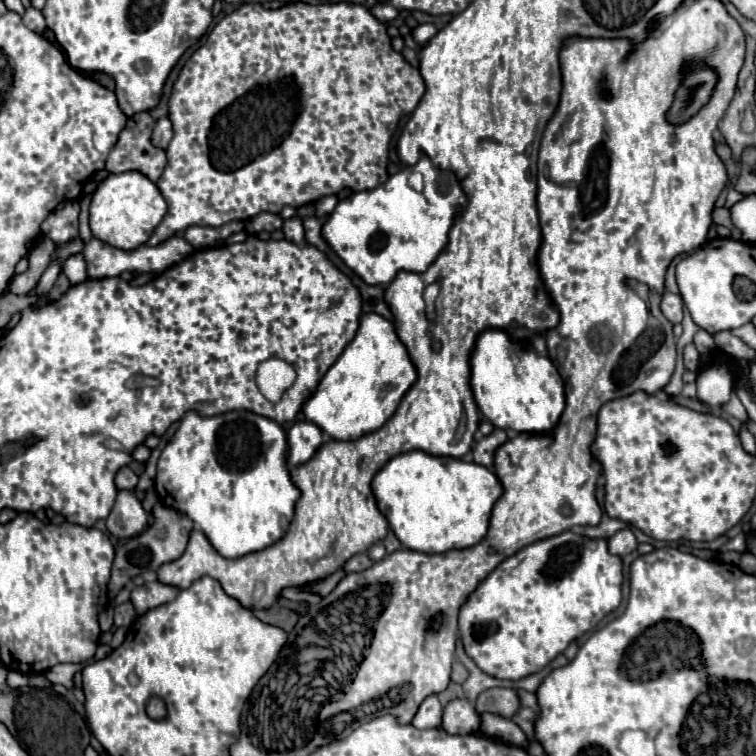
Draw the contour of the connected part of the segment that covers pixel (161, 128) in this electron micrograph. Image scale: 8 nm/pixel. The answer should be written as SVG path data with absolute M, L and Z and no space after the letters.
M162 117L162 119L158 119L158 121L156 121L156 125L154 125L152 143L154 143L158 149L166 151L166 149L168 149L170 139L172 139L172 123L170 123L170 119L168 119L168 117Z

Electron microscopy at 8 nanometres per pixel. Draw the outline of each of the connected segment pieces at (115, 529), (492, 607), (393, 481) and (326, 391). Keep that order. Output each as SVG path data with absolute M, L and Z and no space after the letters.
M118 491L114 507L106 519L106 529L114 537L134 537L148 525L148 513L132 491Z
M564 531L564 533L558 533L554 537L548 537L548 539L542 539L542 541L536 541L524 549L520 549L518 553L510 555L508 559L504 559L472 593L470 597L466 599L466 603L462 605L460 609L460 619L458 619L458 629L460 629L460 639L462 639L462 645L466 649L466 655L484 671L488 673L490 677L496 677L496 679L522 679L526 675L532 675L532 673L538 673L540 669L544 669L556 655L564 653L564 649L574 641L578 639L580 635L584 635L586 631L594 629L608 613L612 613L620 601L622 601L622 559L618 561L618 555L612 555L608 551L608 541L606 539L588 539L584 535L578 535L574 531Z
M408 451L390 459L374 477L372 493L378 501L380 513L388 519L390 529L408 549L422 553L446 553L452 549L466 549L484 539L488 531L490 511L502 495L498 477L484 465L474 461L460 461L452 457L432 457L424 451Z
M376 313L362 315L356 337L326 371L316 391L304 401L302 413L332 439L356 439L380 429L416 381L416 369L394 325Z

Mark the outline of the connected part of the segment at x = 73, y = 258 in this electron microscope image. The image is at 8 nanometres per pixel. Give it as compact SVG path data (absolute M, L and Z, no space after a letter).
M74 253L64 263L64 275L70 279L72 285L82 283L87 279L86 262L82 253Z

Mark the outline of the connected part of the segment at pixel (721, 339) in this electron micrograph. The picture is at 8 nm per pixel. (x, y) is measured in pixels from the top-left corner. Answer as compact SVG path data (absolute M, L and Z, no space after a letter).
M722 331L722 333L716 333L712 337L714 337L714 345L722 353L732 355L736 359L746 359L746 361L752 361L754 359L754 351L750 347L746 347L744 341L740 341L738 337L734 337L730 331Z

